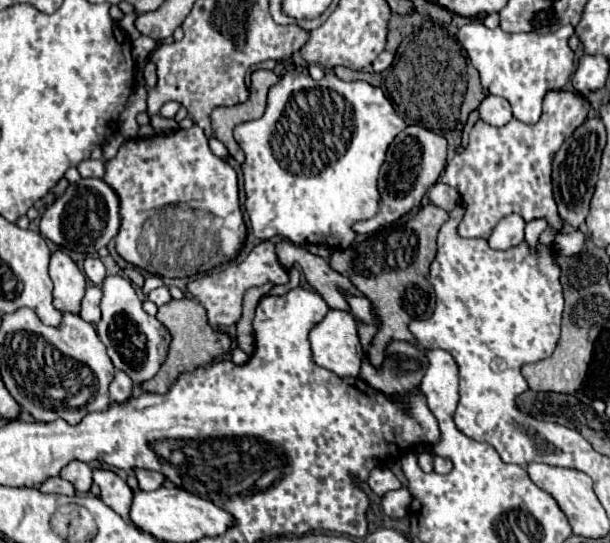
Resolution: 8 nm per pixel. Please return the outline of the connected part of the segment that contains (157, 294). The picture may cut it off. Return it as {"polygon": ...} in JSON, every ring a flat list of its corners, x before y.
{"polygon":[[158,287,158,289,154,289,150,295,148,295,148,299,150,301,154,301,158,307,160,305,166,305,166,303,170,303,172,301,172,297,170,297,170,291,168,291,168,287]]}

